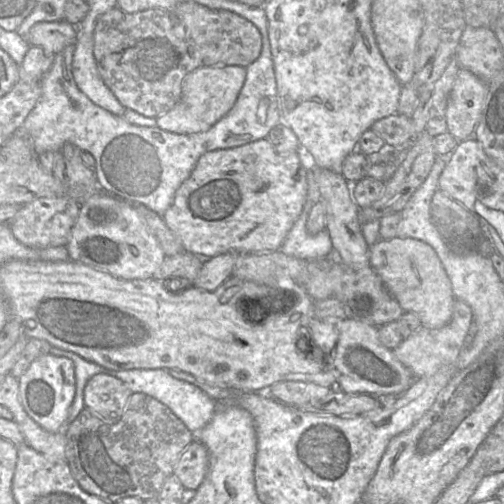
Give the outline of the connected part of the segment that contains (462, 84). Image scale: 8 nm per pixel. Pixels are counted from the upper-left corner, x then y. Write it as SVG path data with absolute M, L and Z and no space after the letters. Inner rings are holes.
M460 68L446 108L448 132L458 142L473 137L481 117L487 84L469 70Z

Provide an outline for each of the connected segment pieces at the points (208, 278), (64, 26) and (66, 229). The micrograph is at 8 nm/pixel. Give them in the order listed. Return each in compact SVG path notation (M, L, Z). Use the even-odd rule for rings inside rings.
M227 252L216 256L216 261L213 261L213 257L204 259L194 286L208 291L218 289L232 275L239 255L240 253Z
M60 20L55 22L40 22L34 24L24 40L30 46L37 46L46 54L56 55L66 46L75 44L78 37L78 26Z
M41 197L22 205L9 227L15 238L25 246L38 249L66 246L79 211L80 204L70 197Z

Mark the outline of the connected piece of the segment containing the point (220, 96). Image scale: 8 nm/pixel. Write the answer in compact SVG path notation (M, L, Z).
M218 65L193 70L184 78L181 97L168 112L156 118L156 126L176 134L193 134L210 129L234 106L246 79L246 68Z

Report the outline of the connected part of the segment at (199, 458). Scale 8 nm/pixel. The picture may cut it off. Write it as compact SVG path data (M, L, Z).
M195 439L179 457L173 475L185 488L196 490L205 479L208 468L208 450L203 443Z

